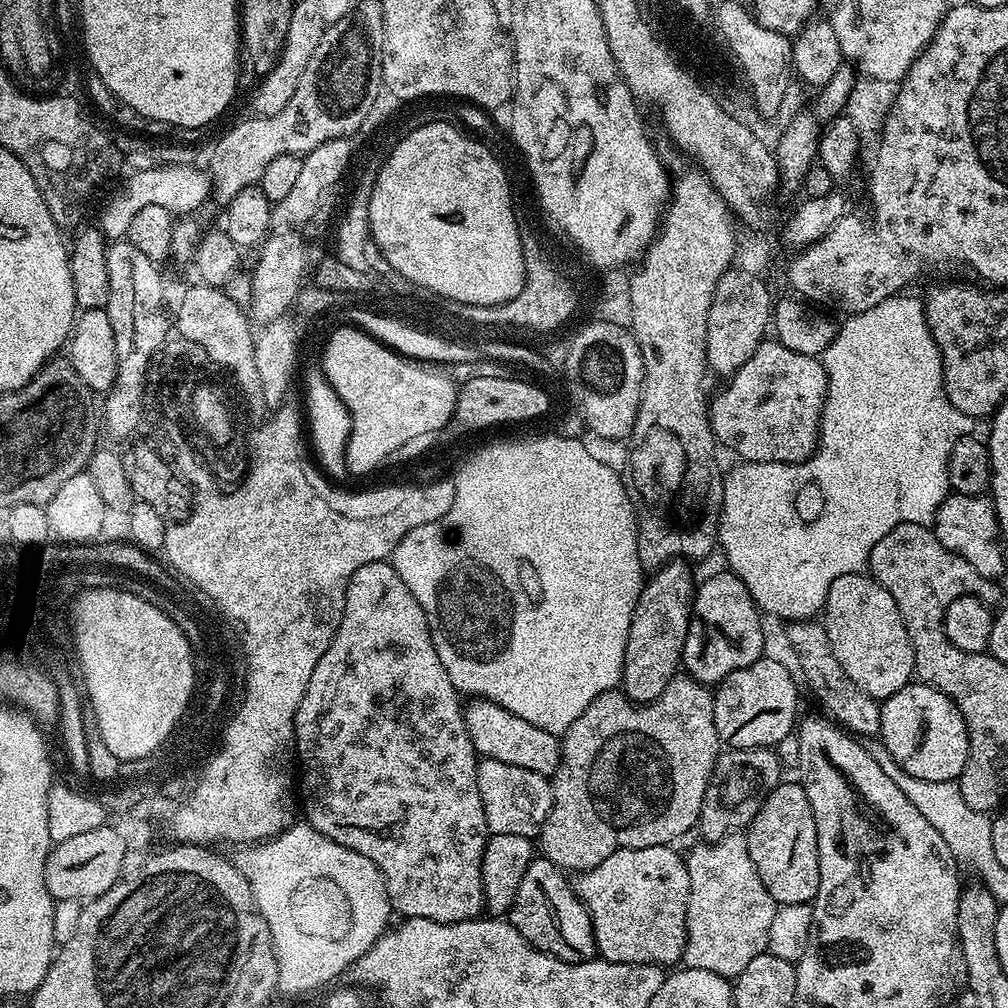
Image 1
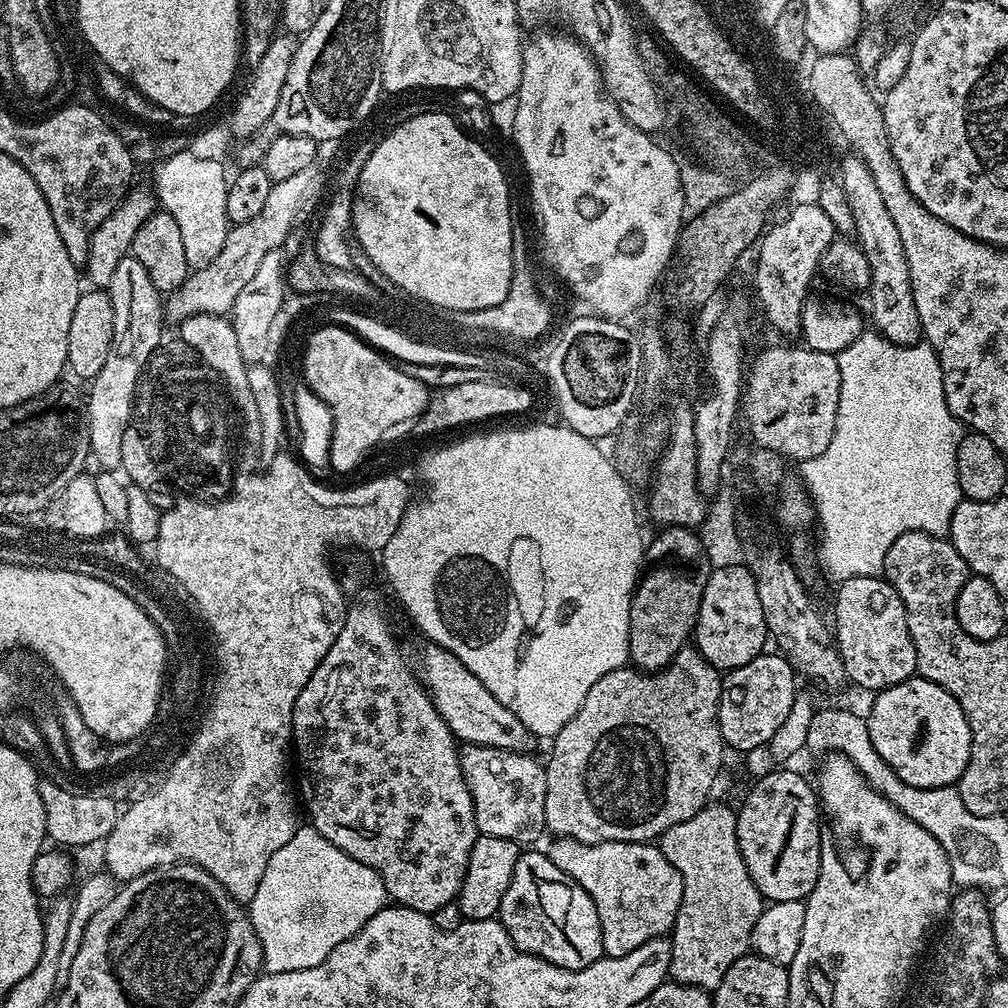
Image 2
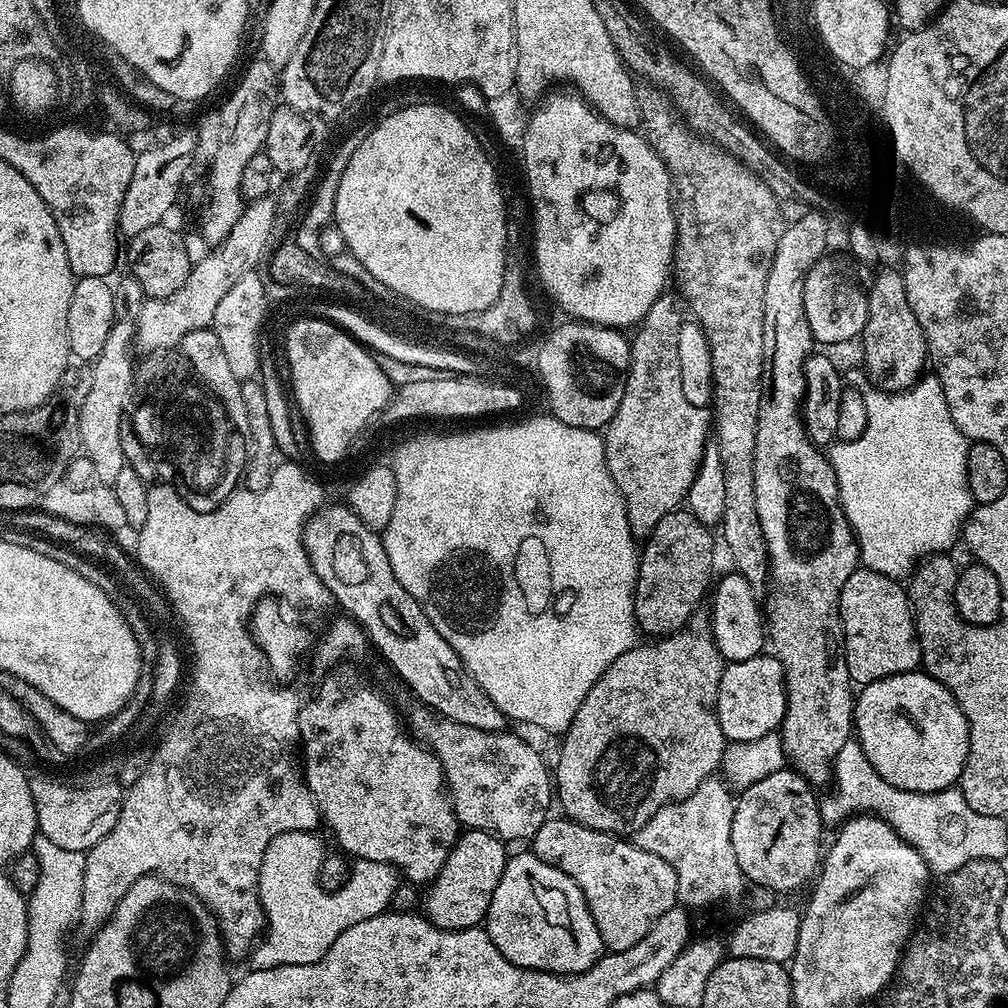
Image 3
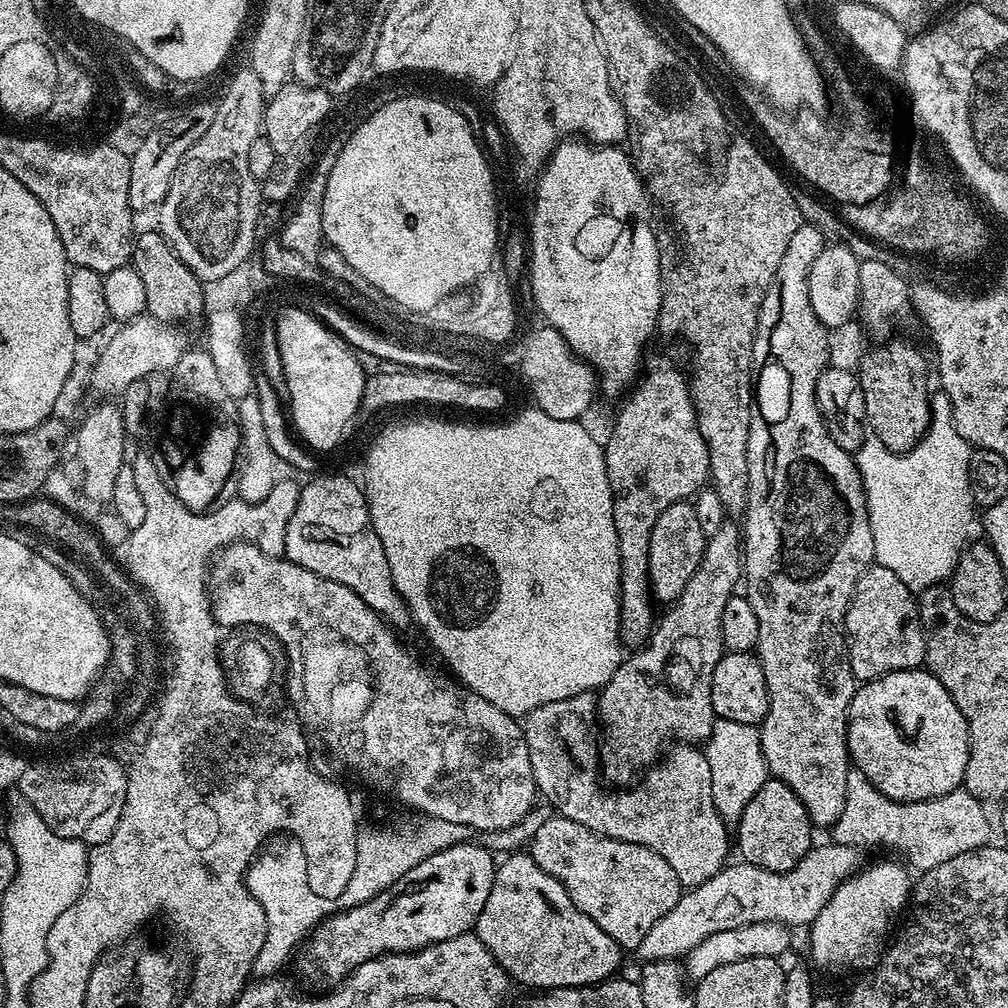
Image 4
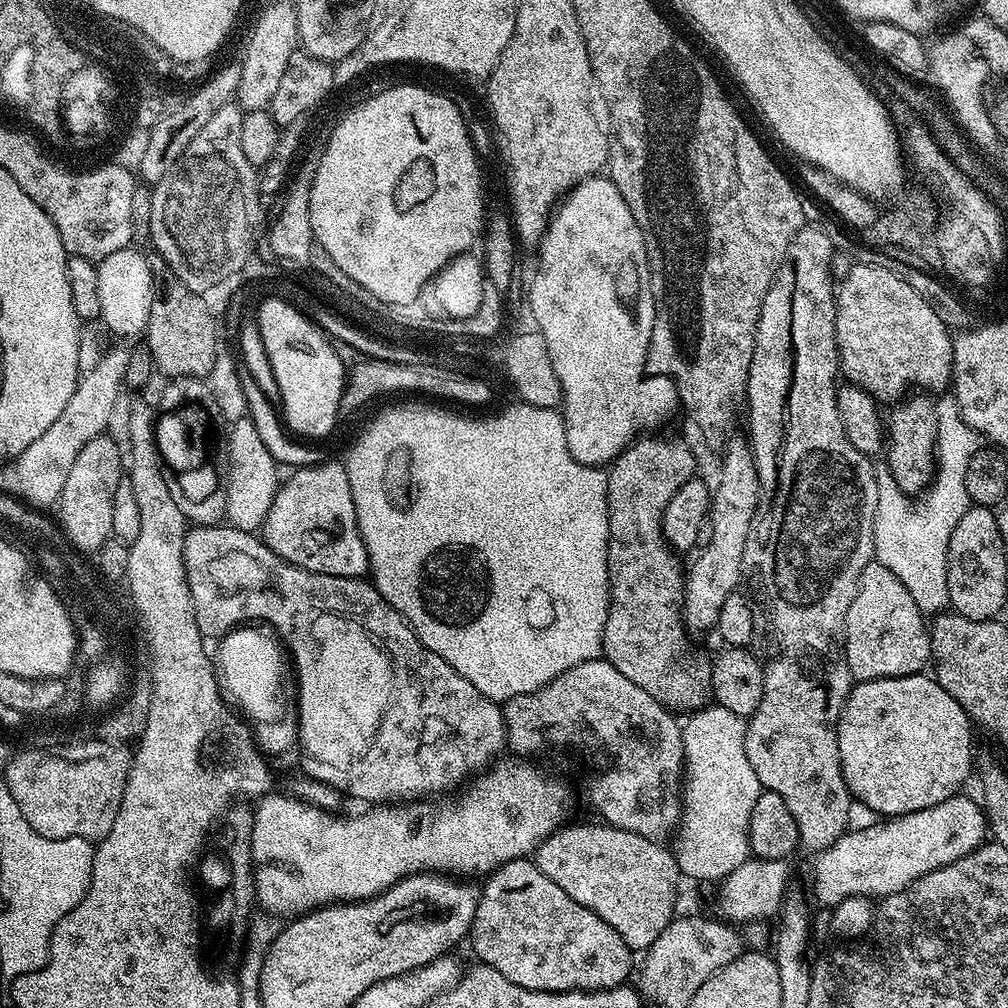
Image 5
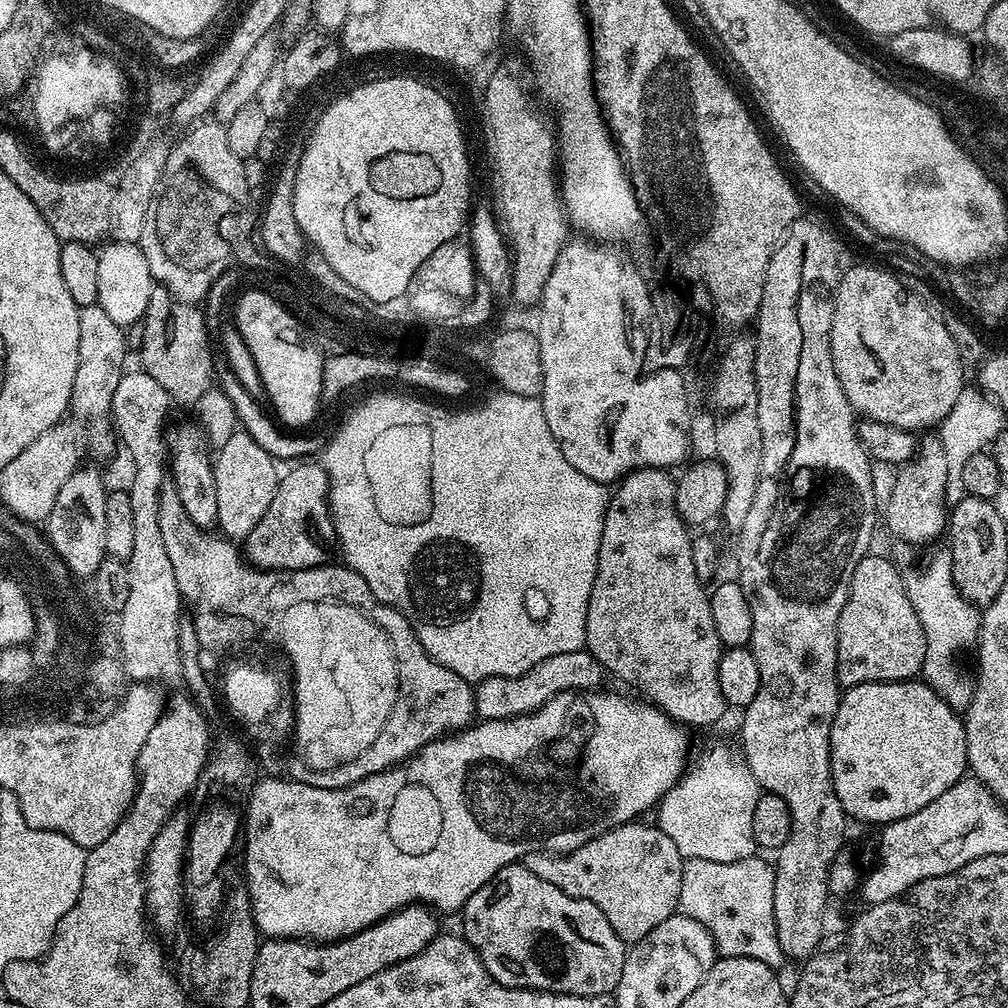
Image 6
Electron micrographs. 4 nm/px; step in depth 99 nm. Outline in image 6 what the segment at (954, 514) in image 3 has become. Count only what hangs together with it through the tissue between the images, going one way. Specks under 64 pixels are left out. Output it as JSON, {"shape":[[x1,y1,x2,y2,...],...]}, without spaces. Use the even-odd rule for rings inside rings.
{"shape":[[965,386,961,391,961,396,954,403,954,408,946,414,942,423,942,429,944,429,942,439,946,450,946,466,948,467,946,494,949,505,957,504,966,494,962,486,962,466,966,466,966,461,974,454,985,451,994,444,1006,429,1004,420,1006,420,1006,413,1001,410,999,404,985,396,976,386],[947,550,936,552,921,568,912,568,903,573,904,589,910,598,910,606,918,614,918,622,922,622,922,630,926,634,926,658,922,679,942,699,957,710,967,709,972,700,973,685,960,677,960,668,956,665,956,655,963,648,977,643,980,635,981,609,972,604,958,590,952,573,952,554]]}

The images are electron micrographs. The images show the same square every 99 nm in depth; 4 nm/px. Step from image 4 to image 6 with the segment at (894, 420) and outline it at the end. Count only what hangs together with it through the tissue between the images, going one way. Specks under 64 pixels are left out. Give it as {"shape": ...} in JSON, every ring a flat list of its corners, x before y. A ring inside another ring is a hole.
{"shape":[[924,434,919,437,917,446,916,446,916,455,912,457,911,460,908,461,907,464,901,464,899,467,895,469,896,477,892,480,892,489,888,492,888,505,883,505,882,508,882,520,888,523,888,528,893,532,894,535,897,536,900,540,905,540,908,544,928,544,931,540,936,540,945,535,946,525,948,522,948,513,950,511,949,505,946,503,948,495,946,494,946,486,948,485,948,467,946,466,946,450,944,449,943,439,939,435,936,436,928,436,932,434]]}

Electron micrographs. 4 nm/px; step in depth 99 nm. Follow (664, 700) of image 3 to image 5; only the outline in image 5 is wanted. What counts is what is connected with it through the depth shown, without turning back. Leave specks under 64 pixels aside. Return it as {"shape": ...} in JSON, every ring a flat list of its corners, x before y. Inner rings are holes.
{"shape":[[733,435,722,449,724,457,720,460,720,477,712,488,712,539,695,553,696,561,684,577,684,627,692,634,711,633,718,622,718,614,722,614,722,602,726,602,726,598,730,598,730,594,742,584,742,554,746,550,746,534,750,534,750,522,758,506,760,487,751,443,741,436]]}

